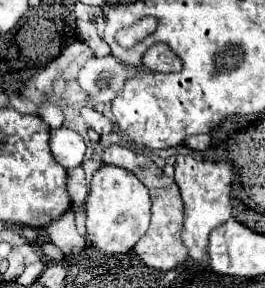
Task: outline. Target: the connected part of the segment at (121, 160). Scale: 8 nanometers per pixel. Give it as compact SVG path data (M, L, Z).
M110 145L104 153L102 153L102 161L106 165L118 165L128 169L130 173L134 173L144 187L150 191L150 201L152 201L152 223L148 227L148 231L144 233L144 237L134 245L134 253L152 269L160 269L160 271L168 271L180 263L186 261L188 251L180 239L182 233L182 223L184 223L184 203L180 199L180 191L178 185L174 183L172 177L168 177L150 157L134 153L128 147L120 147L120 145Z

